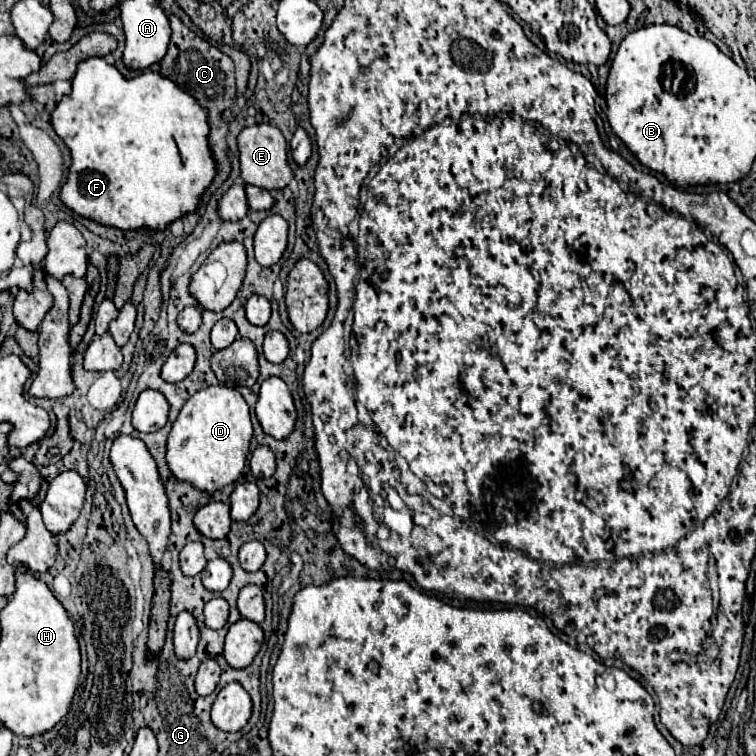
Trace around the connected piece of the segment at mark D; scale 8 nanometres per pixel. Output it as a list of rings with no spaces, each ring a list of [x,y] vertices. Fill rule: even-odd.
[[[214,385],[196,391],[186,401],[168,435],[164,459],[174,479],[190,483],[198,491],[210,493],[236,483],[246,465],[250,439],[250,411],[242,395],[236,389]]]

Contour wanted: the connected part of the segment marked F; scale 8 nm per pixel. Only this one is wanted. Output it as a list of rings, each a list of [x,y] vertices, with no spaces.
[[[102,57],[86,59],[76,69],[72,91],[52,111],[50,123],[72,157],[60,201],[74,213],[108,227],[166,229],[172,221],[196,211],[200,195],[216,175],[212,151],[208,149],[208,113],[200,109],[200,103],[188,91],[154,71],[126,79]]]

